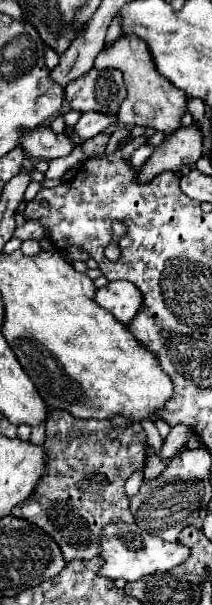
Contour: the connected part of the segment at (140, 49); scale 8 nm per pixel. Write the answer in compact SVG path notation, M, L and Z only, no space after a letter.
M120 34L112 44L104 44L100 54L94 60L96 68L116 68L124 74L124 84L128 90L126 100L120 106L118 122L122 124L138 124L138 126L152 126L166 134L180 128L180 118L186 112L186 94L162 74L158 74L154 66L154 58L146 48L146 42L134 34Z

